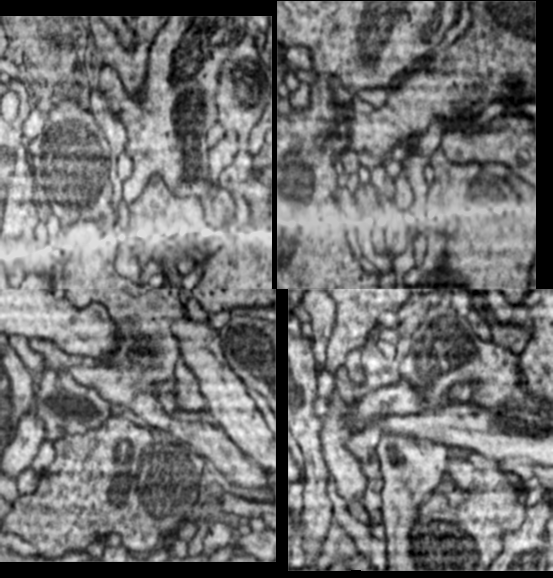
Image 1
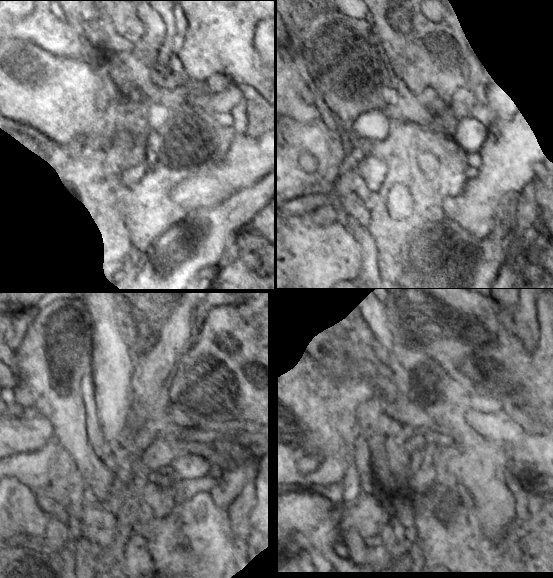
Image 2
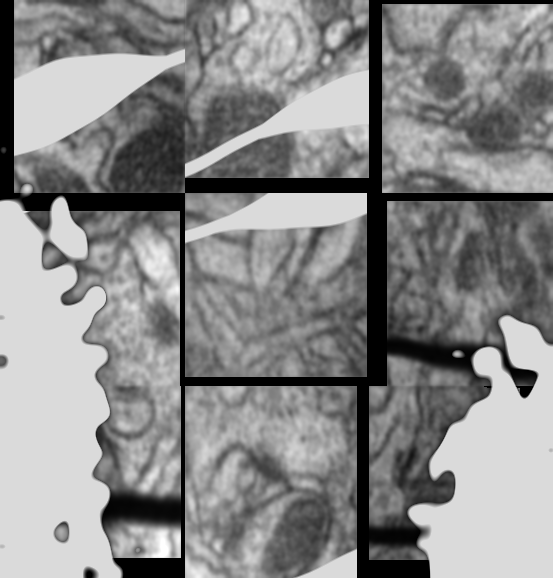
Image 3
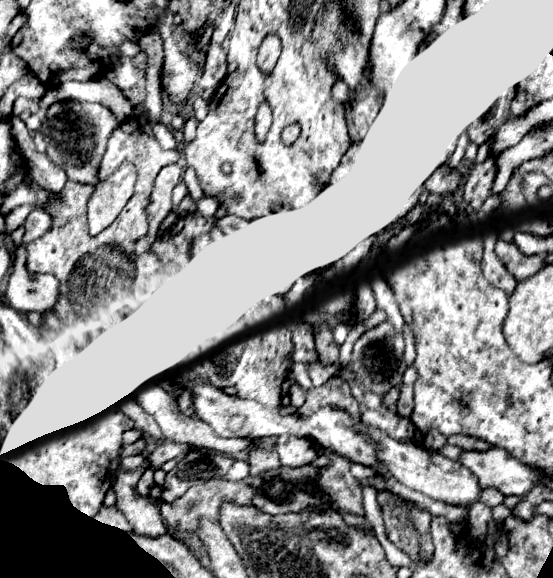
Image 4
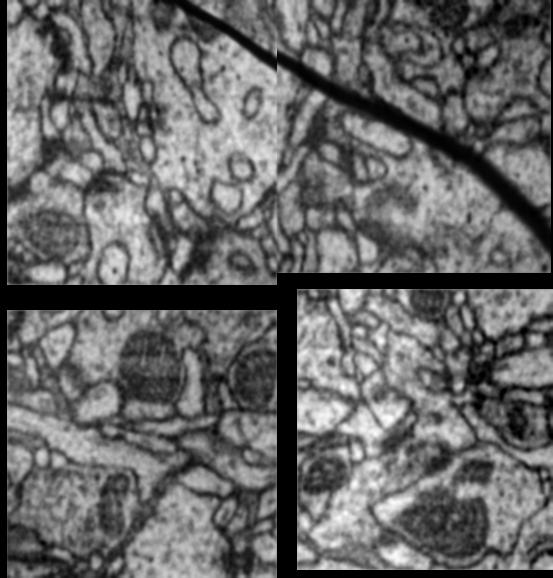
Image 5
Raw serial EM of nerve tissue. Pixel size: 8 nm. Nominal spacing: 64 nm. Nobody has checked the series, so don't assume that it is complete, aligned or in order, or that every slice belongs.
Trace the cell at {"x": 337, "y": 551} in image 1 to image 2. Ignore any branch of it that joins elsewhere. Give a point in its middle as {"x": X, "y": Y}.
{"x": 101, "y": 528}

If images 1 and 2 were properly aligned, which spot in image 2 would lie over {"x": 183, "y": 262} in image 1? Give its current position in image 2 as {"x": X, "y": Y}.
{"x": 331, "y": 197}

